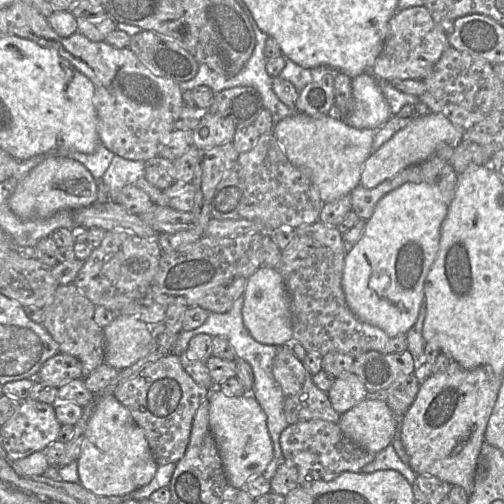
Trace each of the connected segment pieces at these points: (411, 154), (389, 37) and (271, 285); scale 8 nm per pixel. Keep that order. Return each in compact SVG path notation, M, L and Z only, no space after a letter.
M429 112L414 116L413 121L384 143L377 151L366 159L361 171L360 185L371 189L387 179L392 178L404 168L427 161L432 157L439 144L457 147L463 140L465 130L453 124L441 113Z
M424 5L400 10L389 20L383 48L368 72L377 82L393 79L423 80L432 73L443 52L450 47L447 36Z
M261 266L248 279L243 294L243 322L259 343L283 346L293 341L292 313L284 280L278 269Z

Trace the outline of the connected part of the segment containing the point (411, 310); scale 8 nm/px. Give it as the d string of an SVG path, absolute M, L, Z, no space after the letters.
M407 182L400 187L392 190L382 197L375 206L373 215L365 222L365 227L359 241L348 251L344 259L344 269L342 275L342 288L348 307L361 321L381 328L389 337L395 337L399 334L407 334L409 329L416 323L421 304L425 299L424 283L431 269L440 246L440 229L445 219L450 204L447 204L441 197L437 187L428 183Z

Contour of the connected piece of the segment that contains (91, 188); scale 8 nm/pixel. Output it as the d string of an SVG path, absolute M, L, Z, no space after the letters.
M50 156L32 168L18 183L9 198L9 207L23 220L49 218L63 209L77 210L96 203L98 182L80 162L67 157Z

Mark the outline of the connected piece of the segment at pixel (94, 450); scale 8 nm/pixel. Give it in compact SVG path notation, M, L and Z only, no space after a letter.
M96 394L92 413L77 460L79 484L97 496L124 497L149 484L158 465L144 430L113 394Z

